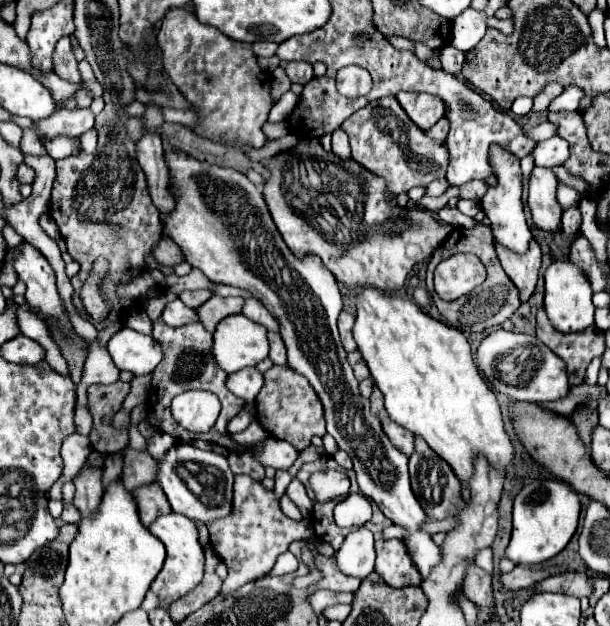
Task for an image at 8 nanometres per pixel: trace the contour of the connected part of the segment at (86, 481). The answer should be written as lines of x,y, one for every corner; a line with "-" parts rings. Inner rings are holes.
82,468
80,476
74,480
76,484
76,496
74,496
74,506
80,510
84,518
92,518
102,502
104,490
102,490
102,472
92,470
92,468

